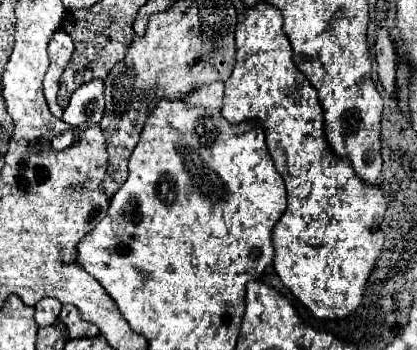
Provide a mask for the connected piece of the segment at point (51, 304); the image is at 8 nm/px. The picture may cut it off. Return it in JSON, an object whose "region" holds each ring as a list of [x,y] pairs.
{"region":[[[43,298],[39,304],[35,304],[35,322],[39,326],[49,326],[57,320],[61,312],[61,302],[55,298]]]}

